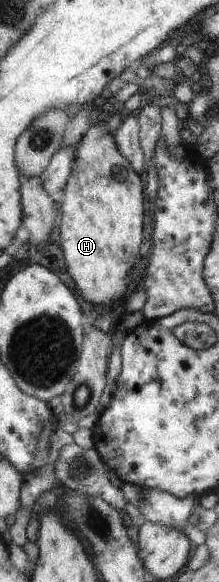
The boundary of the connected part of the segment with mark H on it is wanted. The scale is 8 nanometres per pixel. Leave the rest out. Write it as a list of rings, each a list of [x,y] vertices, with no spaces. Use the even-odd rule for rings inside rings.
[[[104,124],[92,125],[91,129],[86,133],[82,142],[76,147],[74,168],[72,169],[68,184],[64,189],[64,199],[60,203],[60,216],[58,219],[58,229],[61,235],[60,244],[64,253],[65,262],[68,263],[68,273],[72,275],[72,279],[76,281],[76,288],[80,289],[80,294],[84,295],[86,302],[95,306],[111,307],[116,301],[126,301],[124,295],[128,291],[128,277],[130,277],[130,269],[136,263],[136,257],[140,255],[140,247],[144,243],[144,193],[142,189],[142,177],[135,168],[132,167],[130,161],[126,159],[122,152],[119,151],[118,144],[116,144],[114,135],[110,135],[106,131]]]

